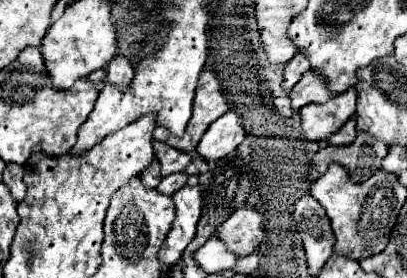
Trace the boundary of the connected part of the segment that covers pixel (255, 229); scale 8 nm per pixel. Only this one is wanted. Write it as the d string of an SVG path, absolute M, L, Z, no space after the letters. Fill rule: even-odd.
M239 208L217 228L217 234L231 252L243 258L253 252L265 238L263 218L255 208Z

